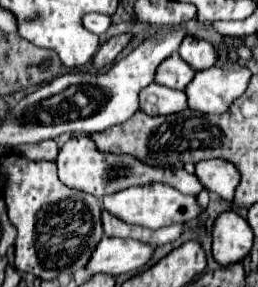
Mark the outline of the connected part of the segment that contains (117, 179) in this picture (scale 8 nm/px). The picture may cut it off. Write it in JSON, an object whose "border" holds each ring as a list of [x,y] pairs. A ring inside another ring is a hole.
{"border":[[[84,135],[84,137],[70,137],[64,143],[64,147],[60,149],[60,153],[56,157],[56,165],[58,165],[58,177],[60,177],[60,181],[66,187],[74,187],[78,191],[86,191],[86,193],[90,193],[90,195],[94,195],[98,199],[102,199],[104,195],[122,191],[126,187],[132,187],[132,185],[146,185],[146,183],[154,183],[154,181],[172,185],[180,193],[186,193],[186,195],[198,195],[204,189],[204,185],[200,183],[200,179],[196,175],[186,173],[184,169],[170,171],[170,169],[160,169],[160,167],[144,165],[142,161],[138,161],[132,155],[100,153],[94,147],[94,143],[92,143],[92,139],[88,135]]]}

